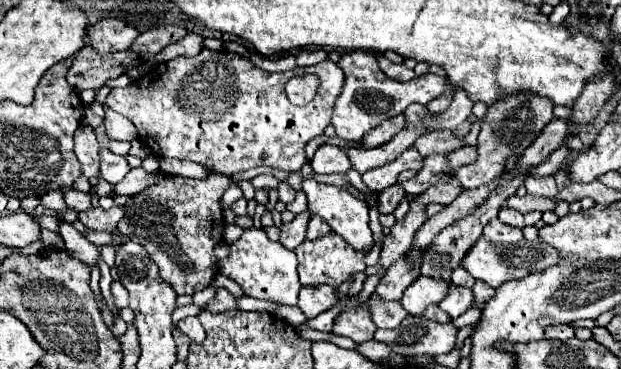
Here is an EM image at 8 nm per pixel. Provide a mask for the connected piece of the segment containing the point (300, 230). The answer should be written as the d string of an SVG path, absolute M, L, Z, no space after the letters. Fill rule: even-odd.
M300 213L294 217L292 223L286 223L280 227L280 243L294 251L304 239L306 239L306 225L308 225L310 213Z

